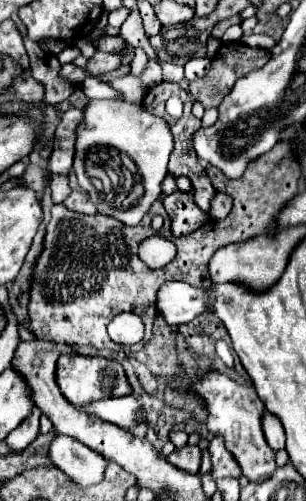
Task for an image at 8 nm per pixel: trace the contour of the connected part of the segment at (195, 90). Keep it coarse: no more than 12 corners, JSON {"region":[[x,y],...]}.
{"region":[[222,44],[188,92],[218,108],[238,78],[262,68],[270,52]]}

